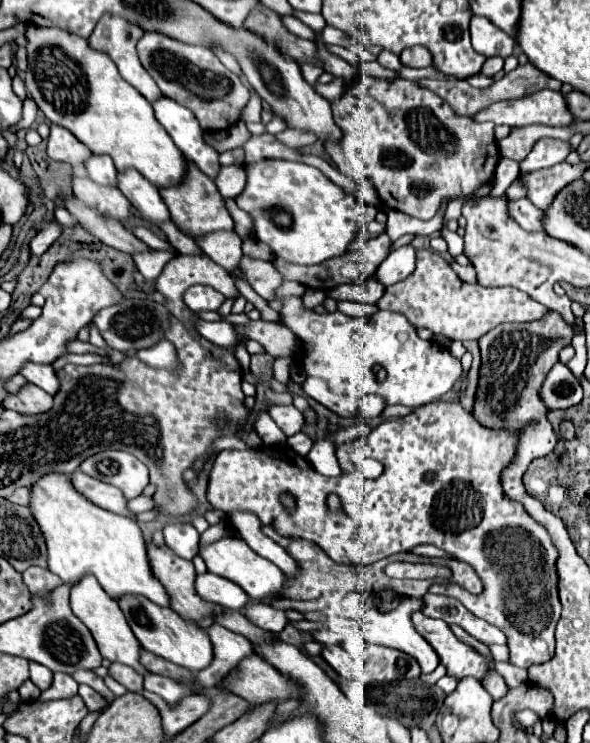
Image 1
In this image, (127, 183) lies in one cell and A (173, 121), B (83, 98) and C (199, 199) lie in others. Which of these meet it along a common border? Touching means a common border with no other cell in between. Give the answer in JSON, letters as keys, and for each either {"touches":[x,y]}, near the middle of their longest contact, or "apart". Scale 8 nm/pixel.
{"A":"apart","B":{"touches":[142,175]},"C":{"touches":[164,203]}}

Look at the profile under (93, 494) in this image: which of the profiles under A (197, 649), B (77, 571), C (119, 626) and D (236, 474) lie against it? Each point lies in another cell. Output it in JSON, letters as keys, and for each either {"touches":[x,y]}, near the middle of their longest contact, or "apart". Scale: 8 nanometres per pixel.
{"A":"apart","B":{"touches":[94,502]},"C":"apart","D":"apart"}

